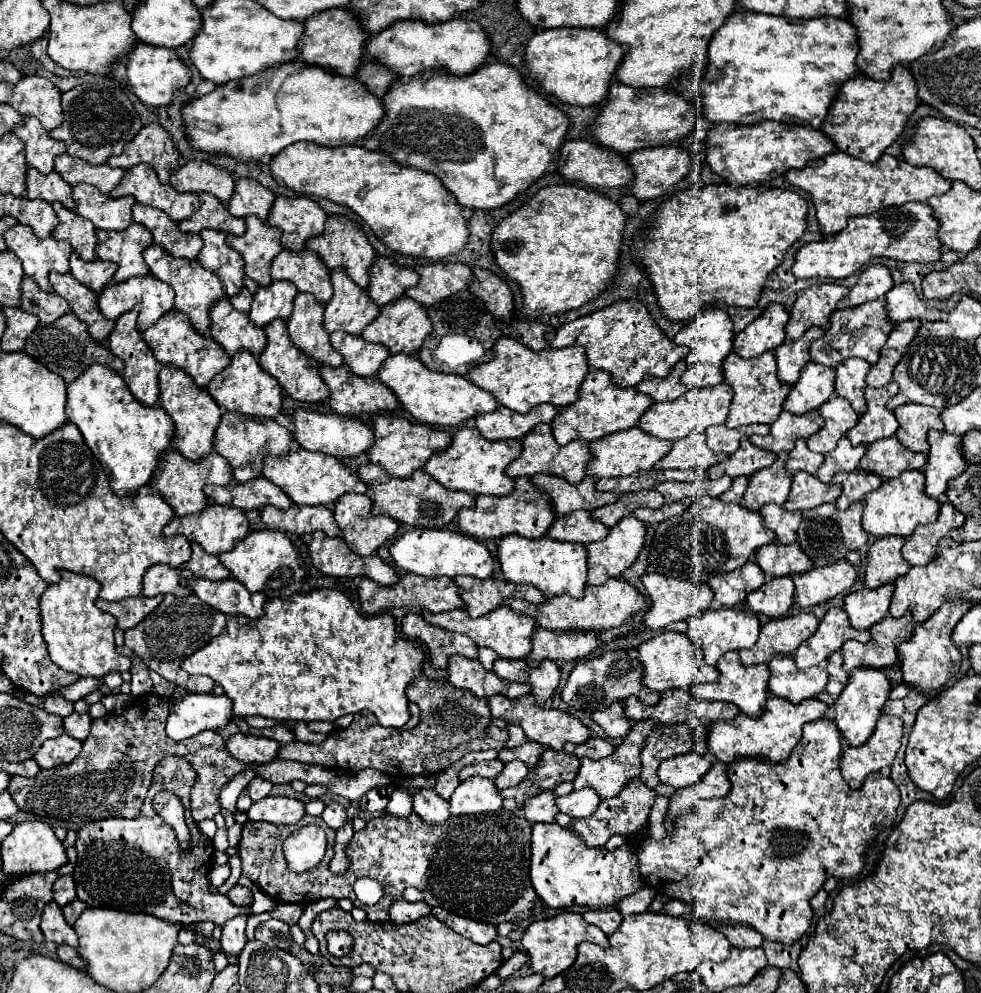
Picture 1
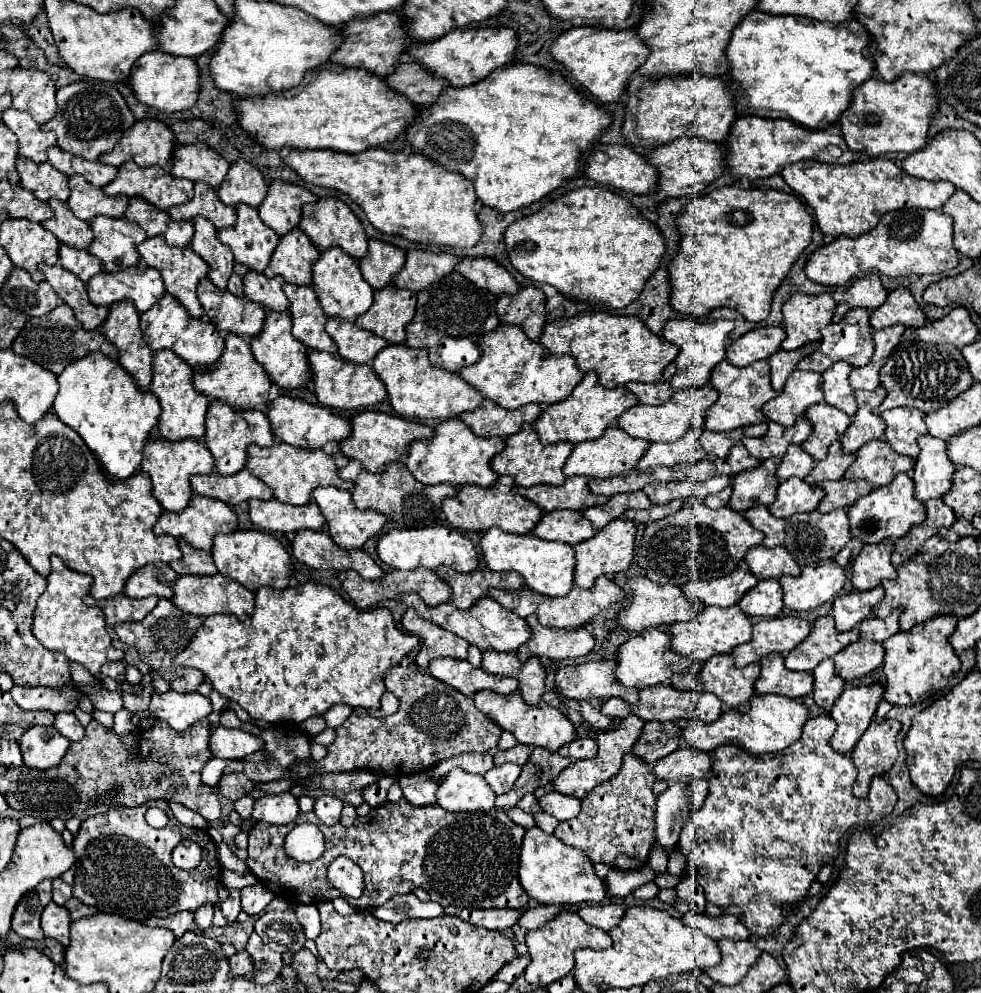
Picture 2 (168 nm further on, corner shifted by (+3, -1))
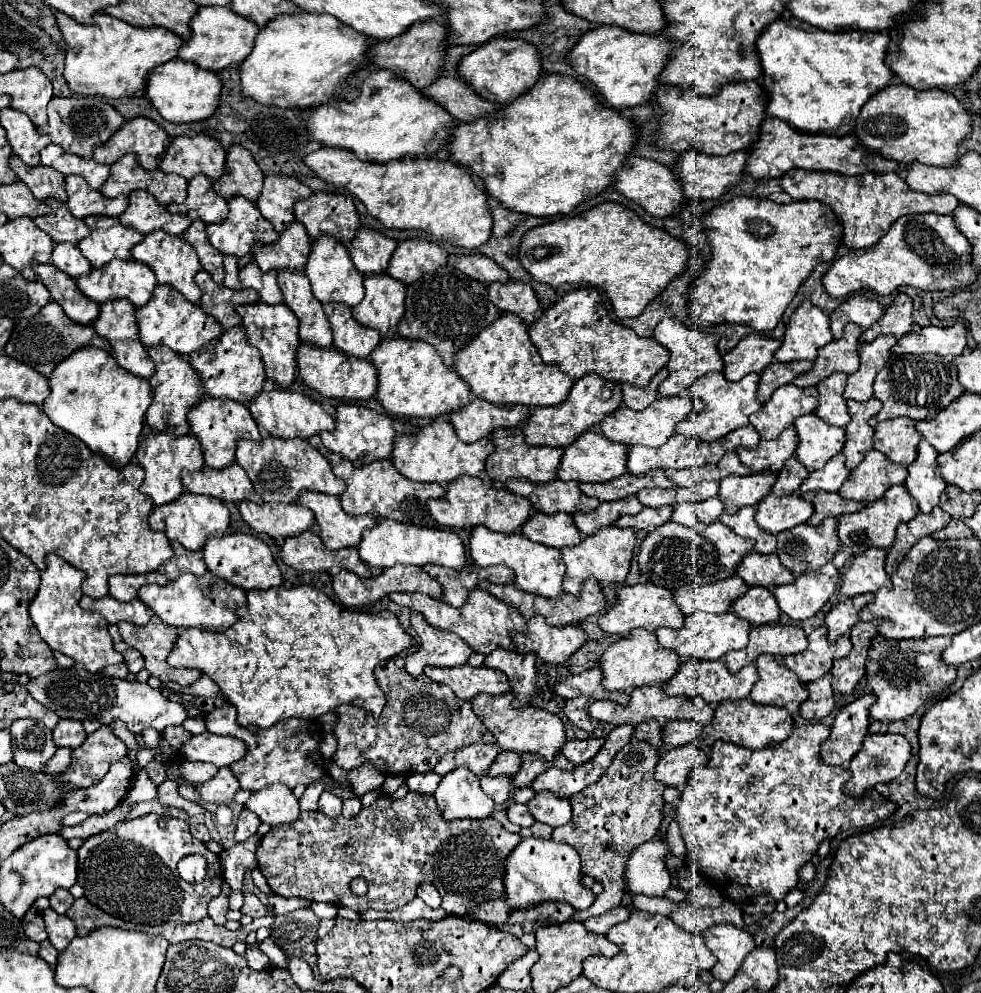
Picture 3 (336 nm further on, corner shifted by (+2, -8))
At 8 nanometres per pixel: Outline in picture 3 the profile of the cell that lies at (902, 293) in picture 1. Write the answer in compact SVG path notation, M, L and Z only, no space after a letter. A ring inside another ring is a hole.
M898 294L894 302L886 308L884 316L874 322L868 330L862 332L862 342L872 342L880 334L894 334L904 336L912 332L912 300L906 294Z

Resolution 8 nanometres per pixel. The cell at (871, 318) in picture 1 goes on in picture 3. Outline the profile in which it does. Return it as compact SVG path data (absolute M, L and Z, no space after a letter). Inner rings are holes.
M846 324L844 336L840 340L832 340L824 348L818 350L816 364L810 372L804 372L794 380L798 388L816 386L824 378L828 378L832 372L846 372L854 374L860 368L860 356L858 356L858 344L860 334L864 330L858 324Z

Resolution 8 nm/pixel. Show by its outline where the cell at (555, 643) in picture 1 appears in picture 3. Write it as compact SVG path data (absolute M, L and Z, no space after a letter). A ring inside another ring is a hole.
M534 616L528 622L528 634L520 634L514 640L514 650L518 654L532 652L540 660L550 664L564 664L574 652L578 652L588 634L580 626L550 626L542 616Z

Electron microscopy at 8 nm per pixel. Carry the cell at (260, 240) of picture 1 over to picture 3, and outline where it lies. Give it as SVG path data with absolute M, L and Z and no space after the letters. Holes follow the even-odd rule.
M238 196L234 200L228 200L228 206L230 212L226 222L218 226L206 226L208 240L224 256L244 258L246 254L254 254L254 246L258 244L278 242L278 232L274 232L268 220L262 218L256 204Z

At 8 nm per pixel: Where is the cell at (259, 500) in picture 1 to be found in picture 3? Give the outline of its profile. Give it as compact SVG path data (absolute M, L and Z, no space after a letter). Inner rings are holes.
M234 462L232 468L216 472L212 468L202 468L198 472L186 472L182 484L188 492L214 496L222 502L240 504L242 500L252 500L262 504L262 498L254 492L246 472Z

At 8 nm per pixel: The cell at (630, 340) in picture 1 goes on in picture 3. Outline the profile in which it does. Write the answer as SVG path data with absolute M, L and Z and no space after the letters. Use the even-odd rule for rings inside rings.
M592 288L568 292L558 304L544 310L542 318L528 328L528 334L542 360L558 366L572 380L598 374L604 380L648 386L652 376L670 360L668 348L658 344L654 338L640 338L634 330L610 320L600 294Z

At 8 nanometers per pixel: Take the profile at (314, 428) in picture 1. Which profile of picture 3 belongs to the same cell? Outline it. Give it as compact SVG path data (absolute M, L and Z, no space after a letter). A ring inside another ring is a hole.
M270 390L270 392L260 392L254 398L254 404L250 406L252 418L258 422L260 428L264 428L270 436L274 438L302 438L308 440L316 434L322 432L334 432L336 422L334 418L314 400L298 394L298 392L288 392L288 390Z

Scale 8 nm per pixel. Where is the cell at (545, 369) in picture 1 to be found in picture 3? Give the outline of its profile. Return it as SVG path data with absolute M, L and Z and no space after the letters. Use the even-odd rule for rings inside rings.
M502 314L490 328L484 328L458 356L454 370L470 386L476 398L502 406L558 406L562 404L574 380L554 366L548 366L528 336L528 326L514 314Z

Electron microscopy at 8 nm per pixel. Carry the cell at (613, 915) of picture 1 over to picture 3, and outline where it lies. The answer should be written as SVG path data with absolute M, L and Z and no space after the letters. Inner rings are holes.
M618 906L618 908L610 910L610 912L602 914L602 916L588 918L588 920L584 922L584 926L586 926L586 930L590 930L590 932L594 932L594 934L606 934L612 926L624 922L628 916L630 916L630 910L624 908L624 906Z

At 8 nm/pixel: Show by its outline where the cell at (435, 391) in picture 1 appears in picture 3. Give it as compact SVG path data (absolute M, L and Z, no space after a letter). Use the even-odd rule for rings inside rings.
M382 340L370 360L378 370L378 400L394 418L448 416L472 400L468 384L422 340Z

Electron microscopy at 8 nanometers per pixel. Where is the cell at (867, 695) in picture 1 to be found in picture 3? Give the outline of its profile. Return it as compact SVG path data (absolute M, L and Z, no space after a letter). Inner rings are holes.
M872 694L860 696L846 704L834 718L830 738L822 744L820 754L826 764L842 766L852 760L852 756L862 748L862 740L868 734L870 706L876 702Z

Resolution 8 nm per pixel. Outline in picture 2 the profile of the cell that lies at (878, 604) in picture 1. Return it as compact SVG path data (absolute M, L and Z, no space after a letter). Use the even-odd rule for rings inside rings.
M877 585L869 591L851 591L833 601L833 619L837 631L851 631L863 619L873 615L873 607L883 599L883 587Z

